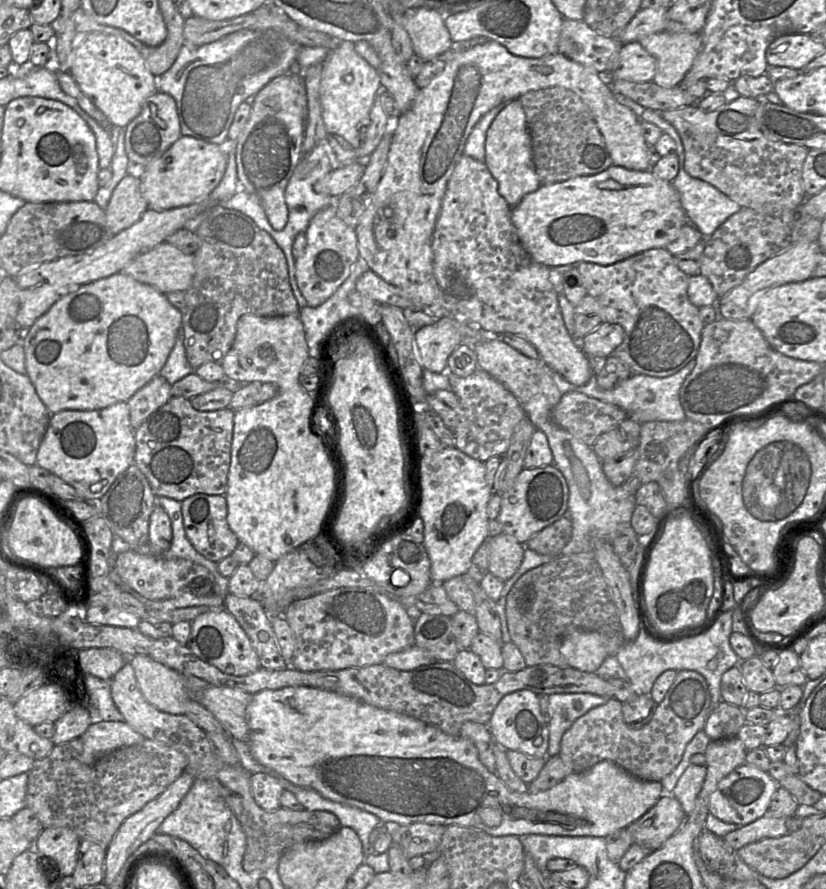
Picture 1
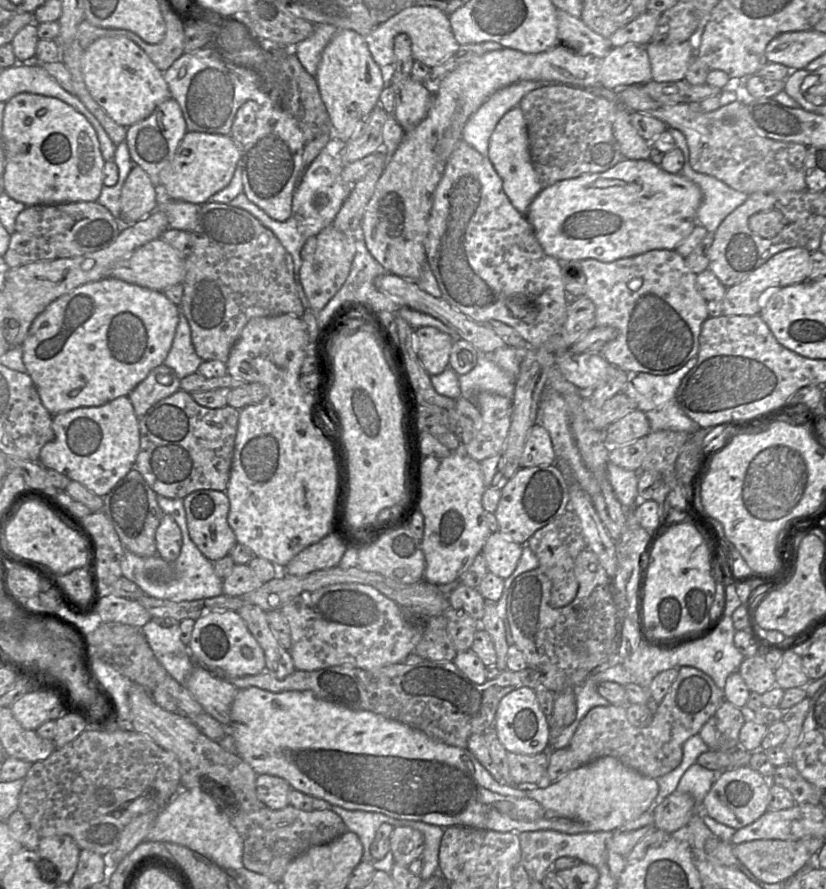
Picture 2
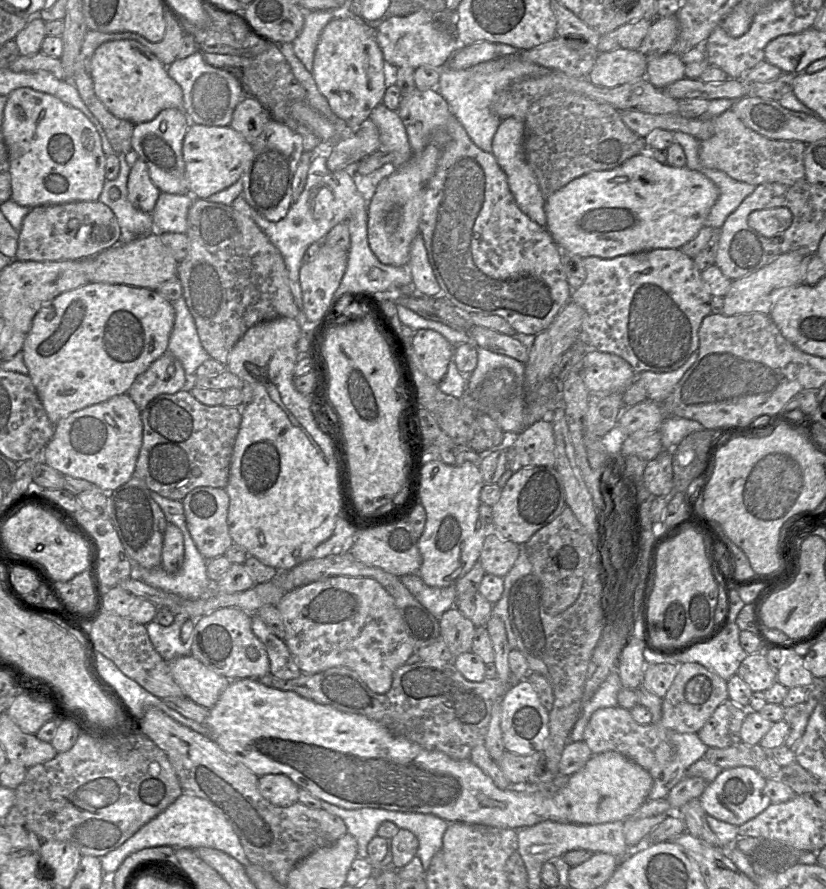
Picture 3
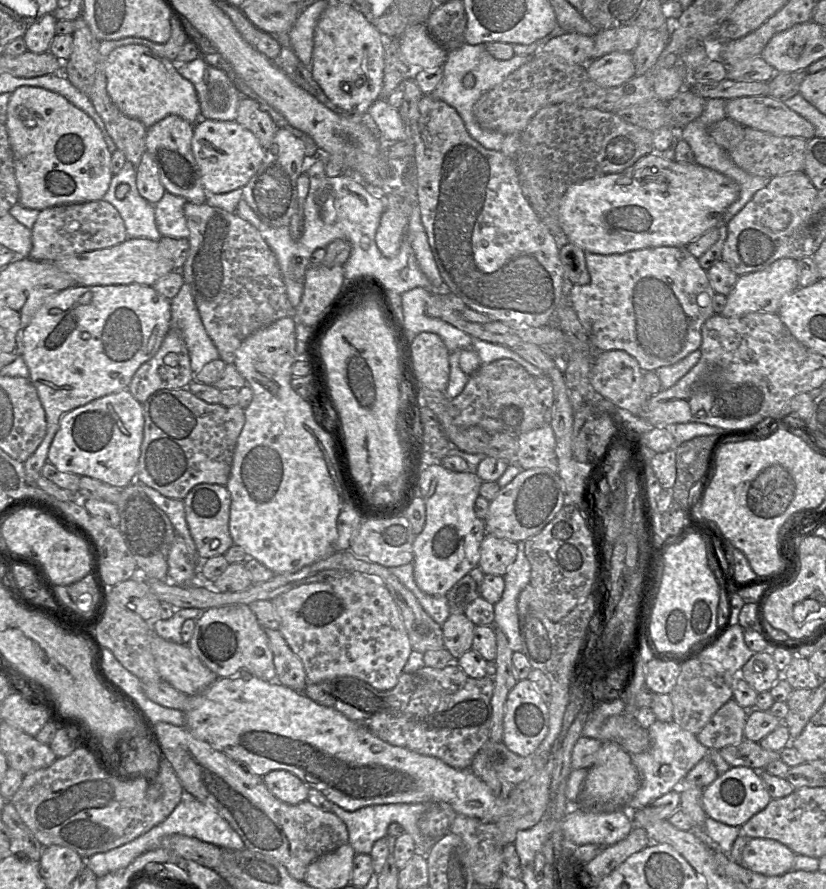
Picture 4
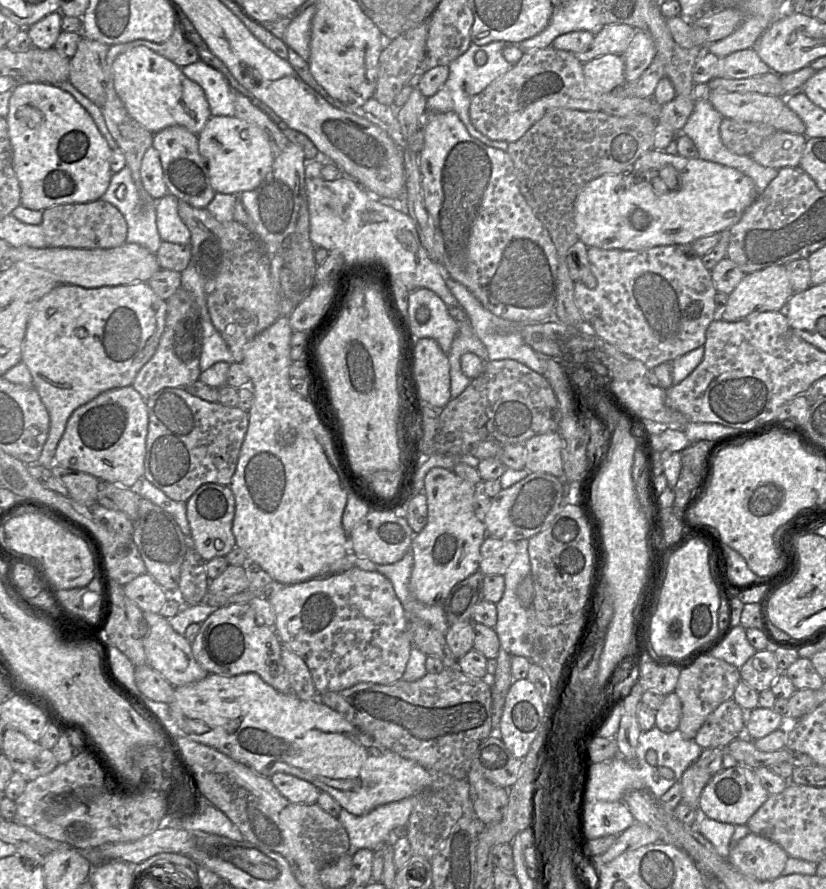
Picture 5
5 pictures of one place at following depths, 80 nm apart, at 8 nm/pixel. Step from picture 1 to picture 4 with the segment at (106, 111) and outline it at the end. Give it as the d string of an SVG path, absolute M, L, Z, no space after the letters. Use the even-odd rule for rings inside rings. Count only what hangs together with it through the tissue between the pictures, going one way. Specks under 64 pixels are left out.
M130 44L115 48L107 58L105 74L113 103L125 116L139 120L146 128L168 115L179 116L192 125L201 119L194 85L179 74L175 62L160 57L147 46Z

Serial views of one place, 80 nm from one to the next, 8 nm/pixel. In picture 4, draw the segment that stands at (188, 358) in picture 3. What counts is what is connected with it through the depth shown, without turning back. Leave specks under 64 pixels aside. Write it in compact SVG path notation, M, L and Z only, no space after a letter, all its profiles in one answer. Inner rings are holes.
M184 283L178 294L171 299L171 327L182 334L194 375L207 363L220 358L216 346L202 324L191 287L187 283Z

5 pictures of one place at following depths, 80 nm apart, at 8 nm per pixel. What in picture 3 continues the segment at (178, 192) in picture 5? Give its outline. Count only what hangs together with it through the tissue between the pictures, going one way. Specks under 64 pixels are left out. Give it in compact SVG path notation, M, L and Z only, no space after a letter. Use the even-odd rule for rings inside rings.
M178 108L164 109L151 121L135 124L131 140L132 151L146 164L149 176L160 192L189 194L182 146L190 125L184 111Z

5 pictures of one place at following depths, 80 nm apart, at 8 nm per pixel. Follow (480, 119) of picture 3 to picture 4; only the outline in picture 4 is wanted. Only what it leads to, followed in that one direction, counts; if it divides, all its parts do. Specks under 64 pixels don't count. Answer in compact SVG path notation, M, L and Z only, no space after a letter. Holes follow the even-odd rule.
M557 26L550 34L532 44L511 44L515 56L509 60L498 60L494 58L487 51L485 44L469 45L465 43L461 47L448 52L447 60L442 66L442 79L430 95L453 107L463 120L470 136L484 148L500 151L505 135L480 126L473 113L475 103L485 92L501 84L512 72L526 64L549 40L563 33L565 33L565 31ZM467 73L472 73L475 77L475 85L470 89L465 88L462 82Z

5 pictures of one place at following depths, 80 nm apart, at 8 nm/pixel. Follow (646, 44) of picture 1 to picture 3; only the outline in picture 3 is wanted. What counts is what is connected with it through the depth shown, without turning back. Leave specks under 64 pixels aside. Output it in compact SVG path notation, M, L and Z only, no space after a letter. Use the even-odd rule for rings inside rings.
M668 51L658 56L648 57L646 78L658 89L685 77L681 55Z

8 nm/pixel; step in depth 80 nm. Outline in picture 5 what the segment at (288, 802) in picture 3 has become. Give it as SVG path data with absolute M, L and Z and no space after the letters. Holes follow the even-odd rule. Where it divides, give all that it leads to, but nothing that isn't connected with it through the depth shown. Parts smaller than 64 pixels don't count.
M278 772L270 777L278 791L290 802L317 804L321 790L312 783L296 776Z

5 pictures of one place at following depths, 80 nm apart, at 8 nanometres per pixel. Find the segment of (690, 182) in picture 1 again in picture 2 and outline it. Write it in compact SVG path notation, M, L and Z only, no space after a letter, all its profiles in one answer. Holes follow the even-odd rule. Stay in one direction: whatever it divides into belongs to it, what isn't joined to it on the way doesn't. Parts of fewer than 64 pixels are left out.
M668 127L667 131L684 156L681 174L696 183L702 192L697 224L704 226L708 232L715 233L722 221L742 205L749 194L737 191L713 176L694 171L689 163L689 148L684 134L672 127Z

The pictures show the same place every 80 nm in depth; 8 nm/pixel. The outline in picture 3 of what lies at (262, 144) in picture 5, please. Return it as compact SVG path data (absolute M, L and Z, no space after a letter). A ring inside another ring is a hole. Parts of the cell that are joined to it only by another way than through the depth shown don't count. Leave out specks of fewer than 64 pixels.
M190 125L183 140L182 155L188 193L195 198L207 199L222 191L237 180L247 170L252 158L252 145L230 126Z

